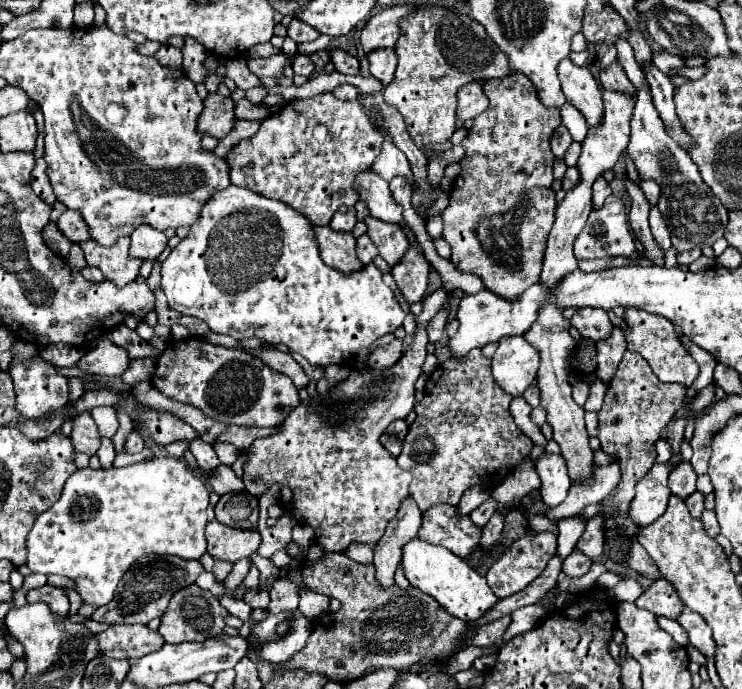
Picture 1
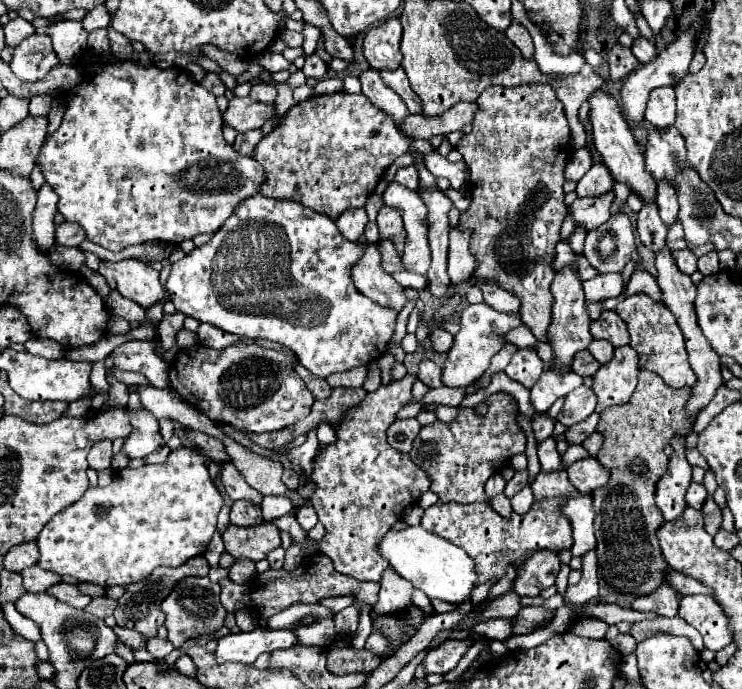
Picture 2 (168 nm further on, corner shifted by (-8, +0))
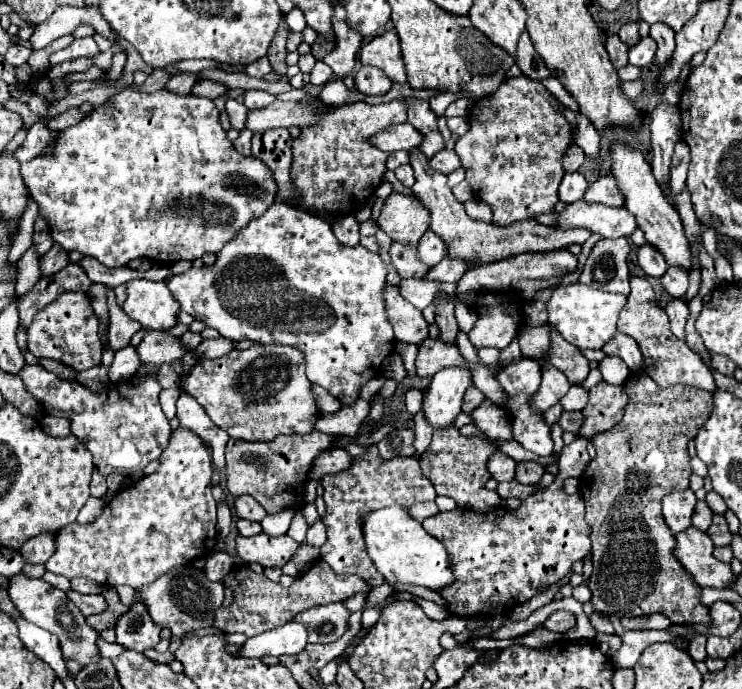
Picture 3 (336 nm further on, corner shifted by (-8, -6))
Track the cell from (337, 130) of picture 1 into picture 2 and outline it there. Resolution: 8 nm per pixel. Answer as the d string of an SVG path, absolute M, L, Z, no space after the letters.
M340 91L332 95L314 95L308 101L294 105L286 117L280 119L280 125L258 143L254 159L266 169L266 183L260 189L264 197L298 201L318 213L328 215L330 219L338 219L346 209L364 207L366 199L374 193L392 161L402 153L412 151L426 155L432 151L432 145L424 139L408 139L398 133L392 117L380 113L380 109L364 97L364 93L350 95Z

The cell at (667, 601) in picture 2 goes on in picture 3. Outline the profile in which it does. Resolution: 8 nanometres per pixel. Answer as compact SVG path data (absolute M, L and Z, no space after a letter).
M652 613L644 617L622 617L624 629L668 629L672 621L662 613Z

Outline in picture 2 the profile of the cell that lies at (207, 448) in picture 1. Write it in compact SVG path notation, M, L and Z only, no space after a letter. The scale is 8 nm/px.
M232 463L222 467L222 471L220 471L220 481L222 481L222 485L226 487L226 493L230 495L232 501L244 499L244 501L252 501L254 505L260 505L260 503L262 503L262 493L258 493L256 489L252 489Z

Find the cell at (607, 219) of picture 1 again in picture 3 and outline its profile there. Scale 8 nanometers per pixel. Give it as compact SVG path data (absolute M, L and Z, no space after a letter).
M626 237L620 239L600 239L578 277L580 283L610 291L610 293L630 293L630 271L628 271L628 253L630 253L630 241Z

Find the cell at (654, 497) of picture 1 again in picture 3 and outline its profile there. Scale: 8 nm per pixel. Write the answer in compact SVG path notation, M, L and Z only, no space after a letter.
M692 489L672 491L670 495L666 495L662 499L664 521L672 533L680 533L692 525L690 517L692 517L694 505L696 505L696 497L694 497Z

